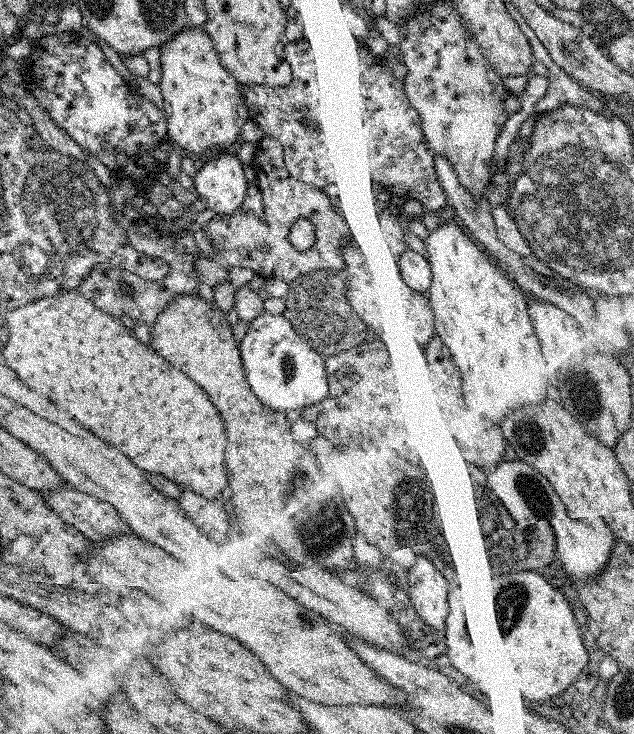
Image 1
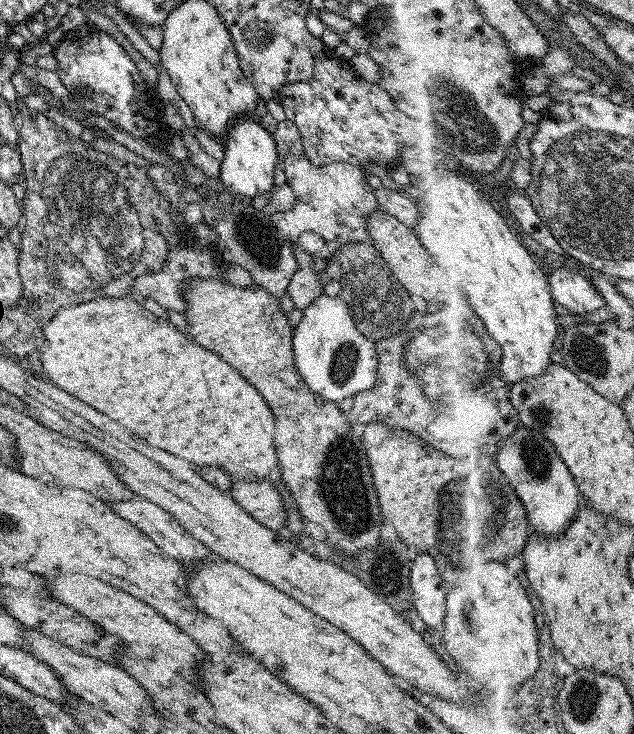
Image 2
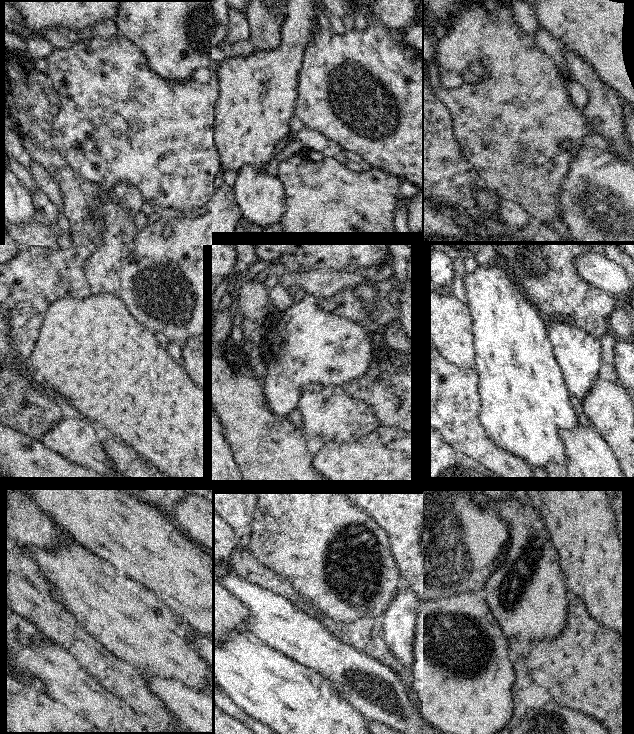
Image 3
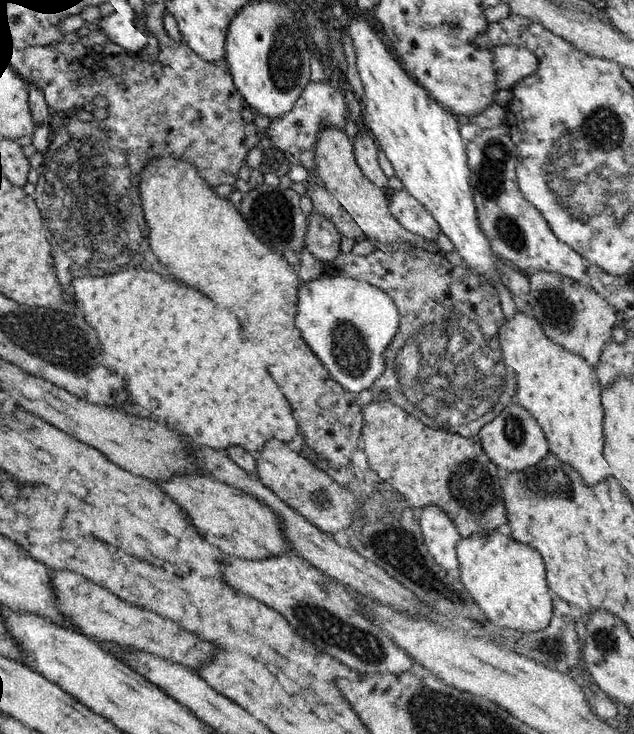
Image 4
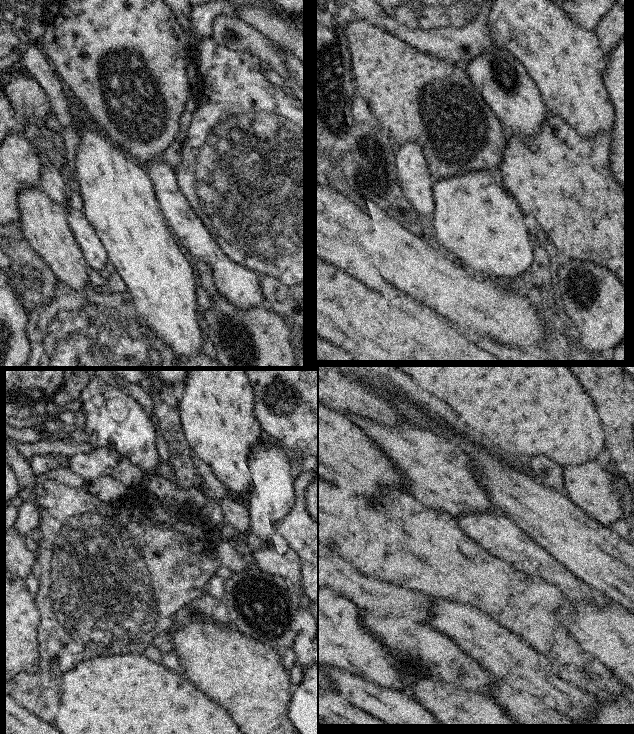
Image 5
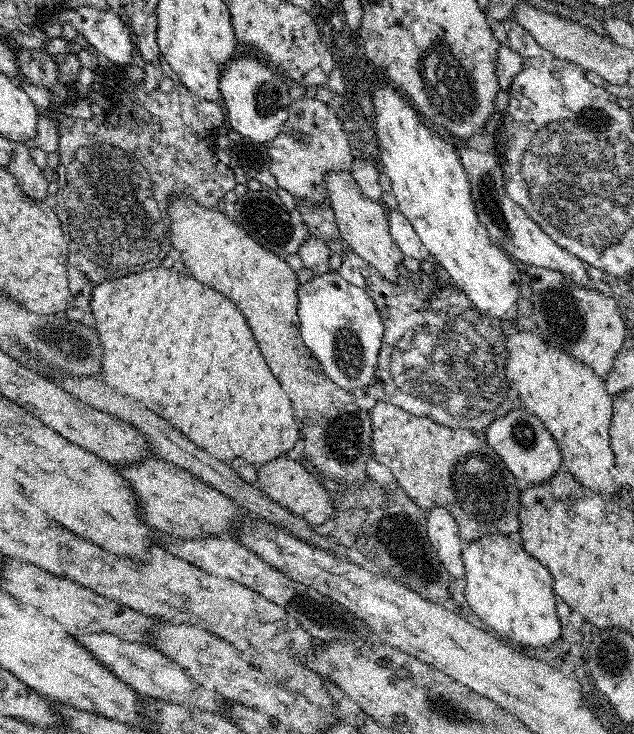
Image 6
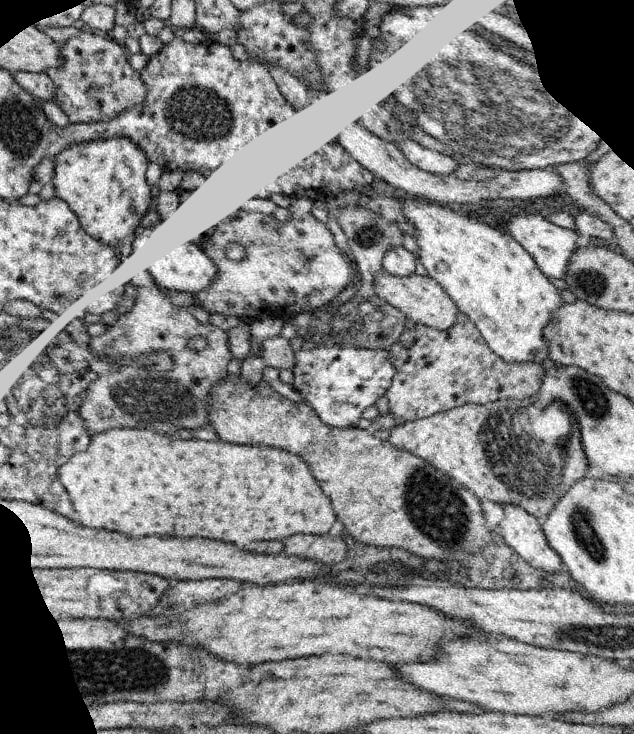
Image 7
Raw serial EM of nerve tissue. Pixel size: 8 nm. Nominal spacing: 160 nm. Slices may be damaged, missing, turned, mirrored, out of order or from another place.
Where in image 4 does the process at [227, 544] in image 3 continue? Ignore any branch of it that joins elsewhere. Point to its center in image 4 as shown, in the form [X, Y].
[294, 478]

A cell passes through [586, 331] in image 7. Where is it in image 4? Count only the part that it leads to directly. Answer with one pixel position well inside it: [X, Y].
[560, 391]

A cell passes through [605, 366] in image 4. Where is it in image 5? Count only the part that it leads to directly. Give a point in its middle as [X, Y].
[615, 25]

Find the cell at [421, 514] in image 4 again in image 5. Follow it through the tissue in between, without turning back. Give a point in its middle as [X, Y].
[416, 182]

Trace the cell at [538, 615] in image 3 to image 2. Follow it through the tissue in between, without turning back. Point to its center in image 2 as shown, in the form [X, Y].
[552, 502]

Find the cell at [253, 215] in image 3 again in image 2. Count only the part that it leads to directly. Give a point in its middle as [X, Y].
[251, 156]

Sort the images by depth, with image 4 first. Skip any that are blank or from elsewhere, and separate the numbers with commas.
4, 6, 5, 2, 1, 7, 3

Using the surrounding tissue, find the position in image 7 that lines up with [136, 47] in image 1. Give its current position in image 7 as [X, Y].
[11, 168]

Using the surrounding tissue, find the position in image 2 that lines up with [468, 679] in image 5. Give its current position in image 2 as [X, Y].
[147, 671]

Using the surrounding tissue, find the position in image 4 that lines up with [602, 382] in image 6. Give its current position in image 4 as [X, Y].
[597, 392]

